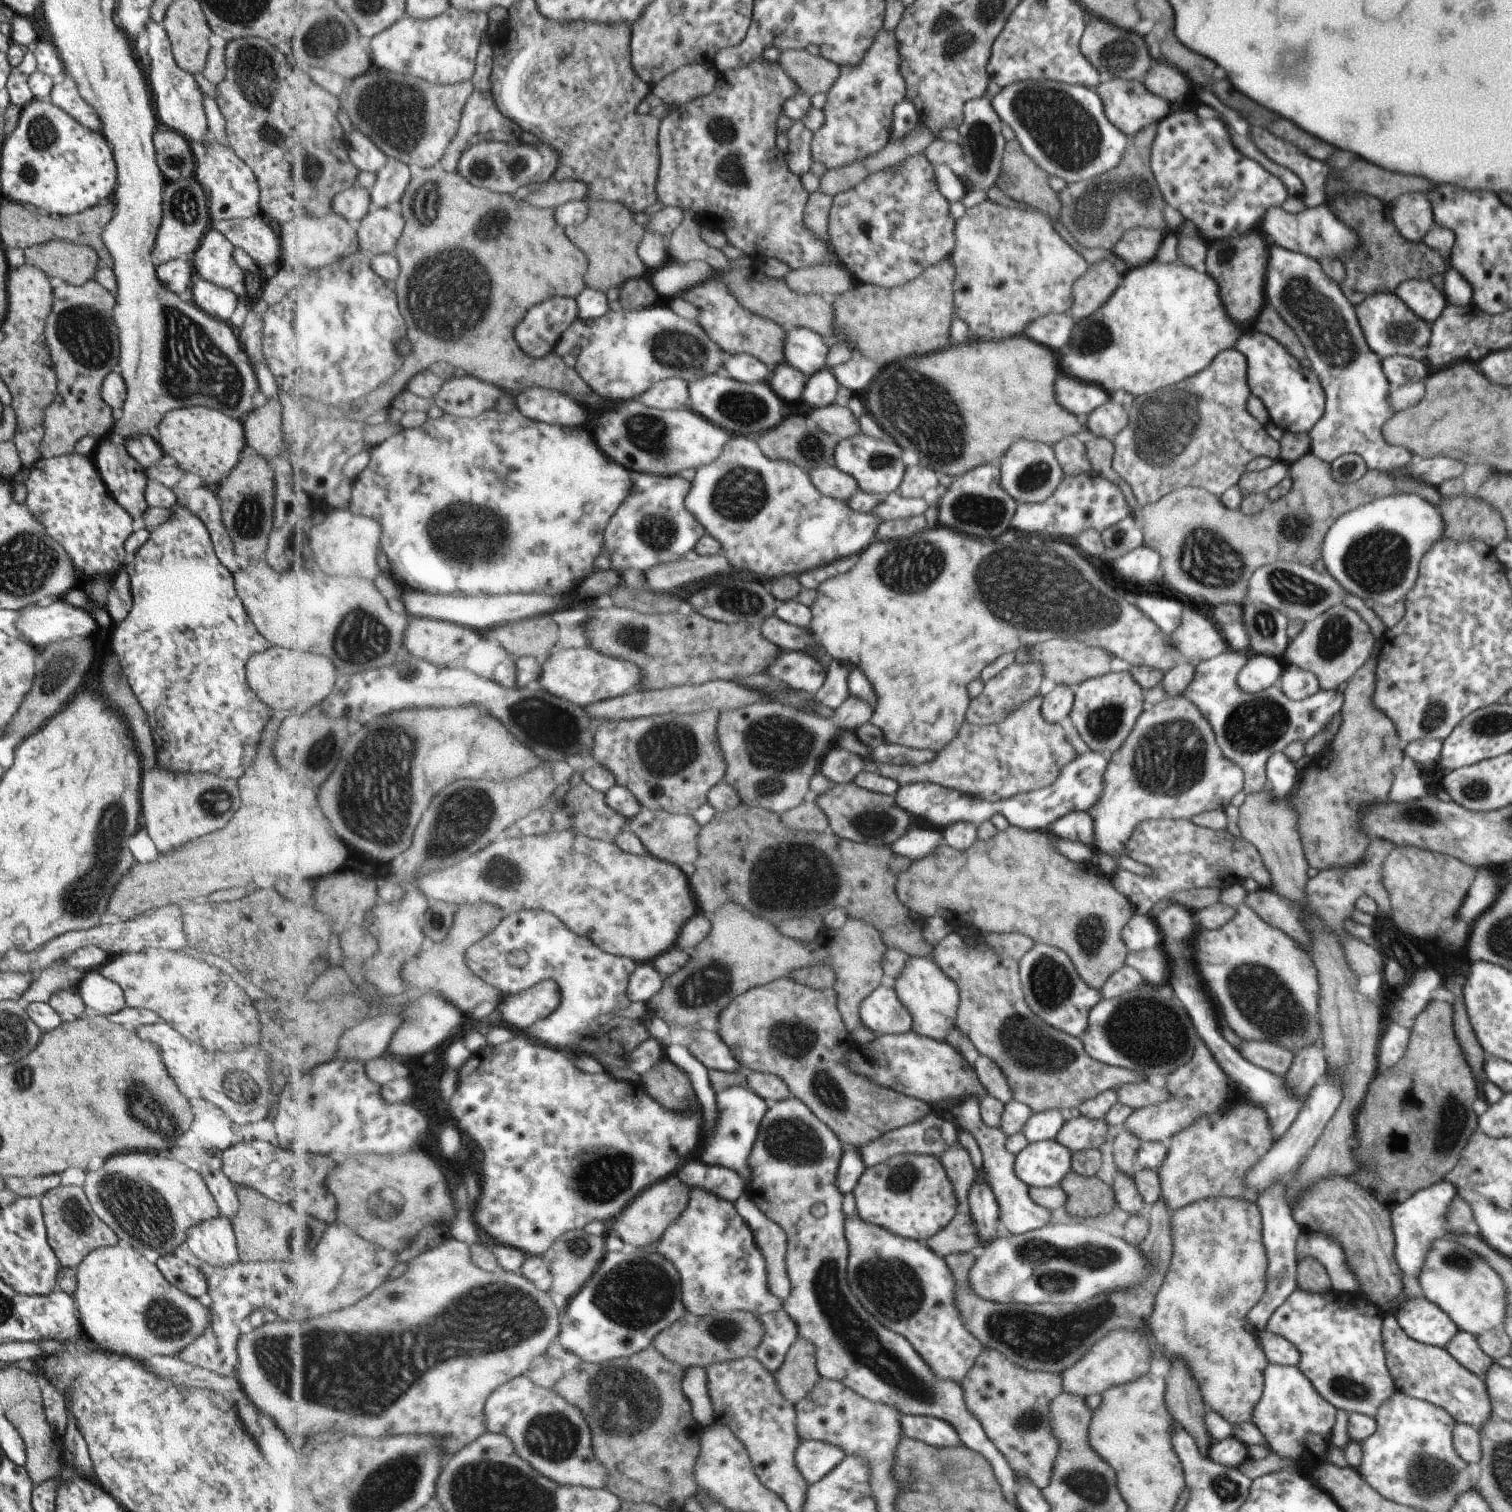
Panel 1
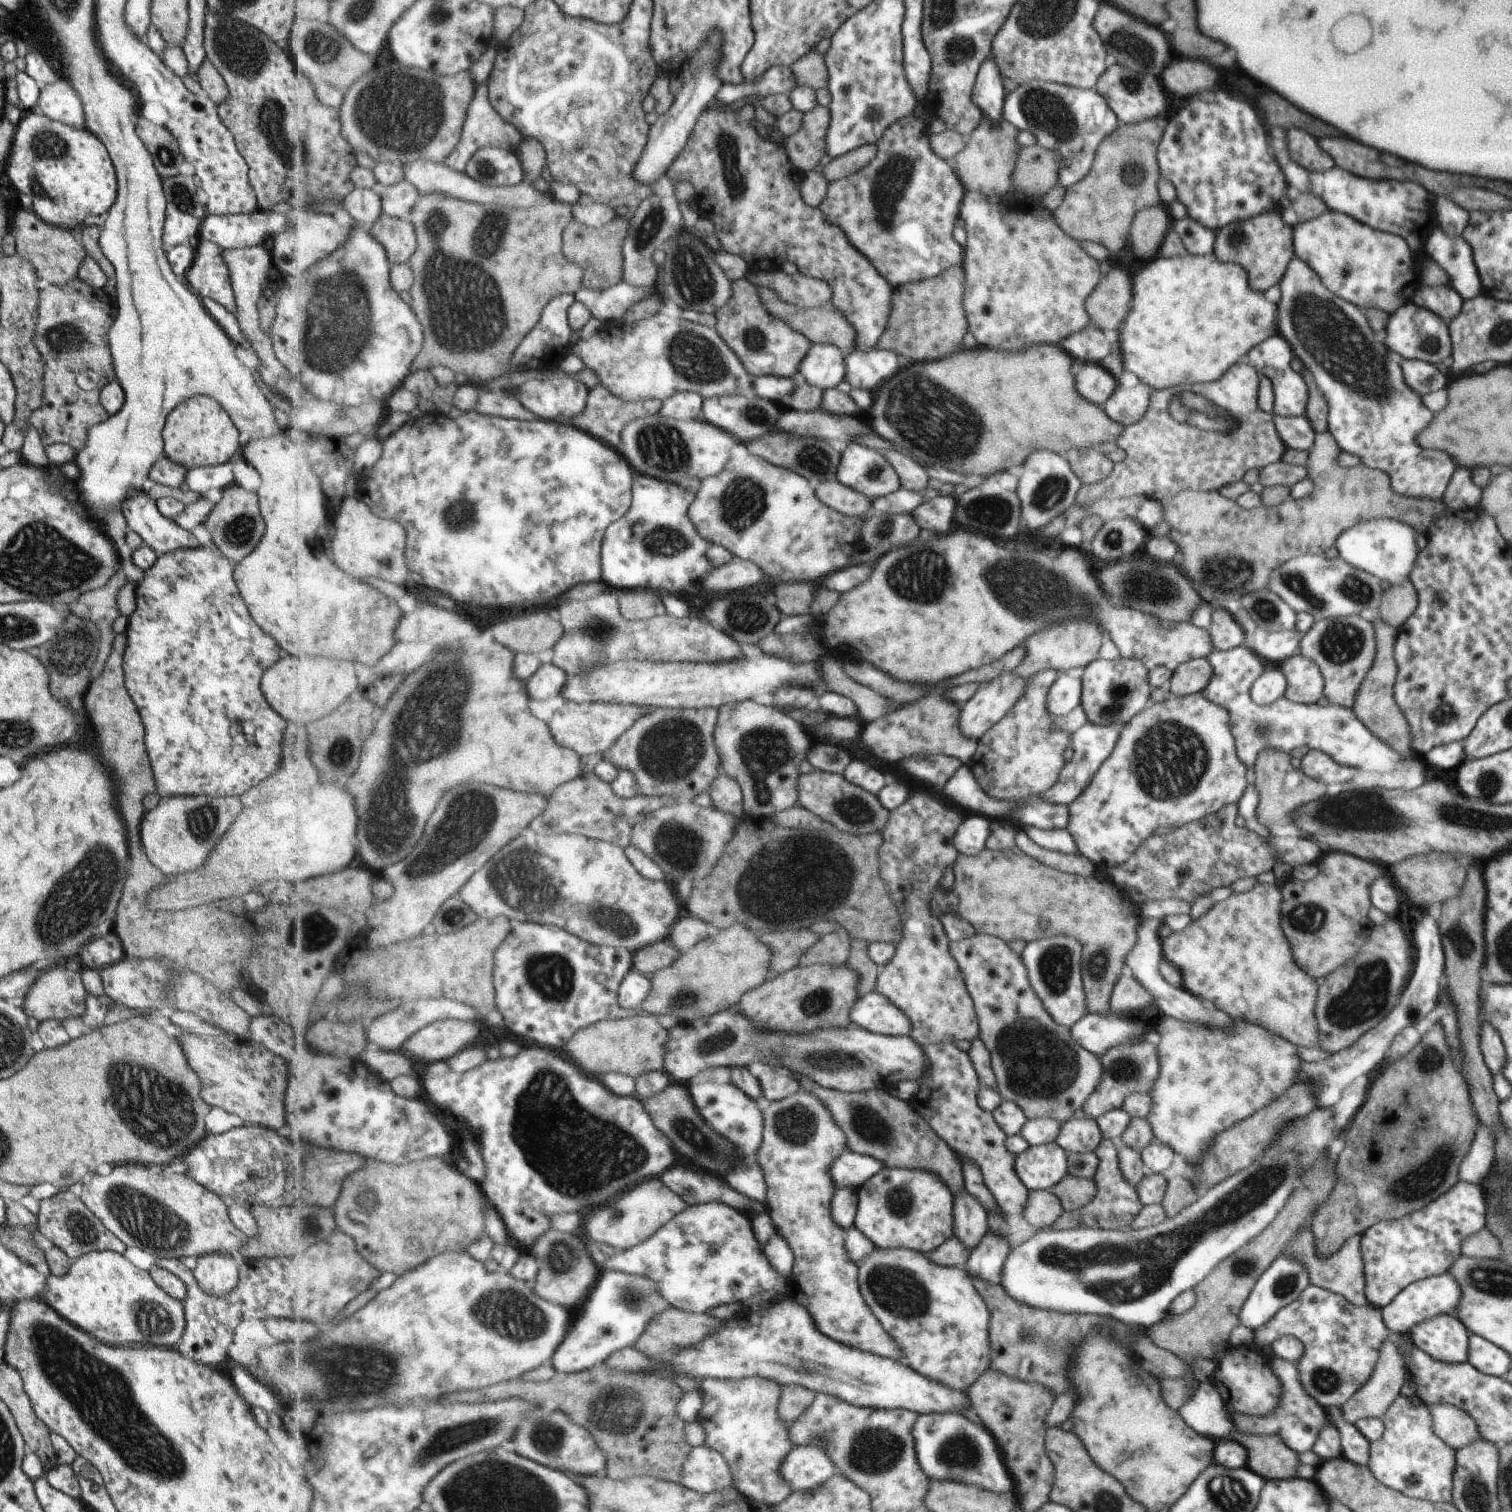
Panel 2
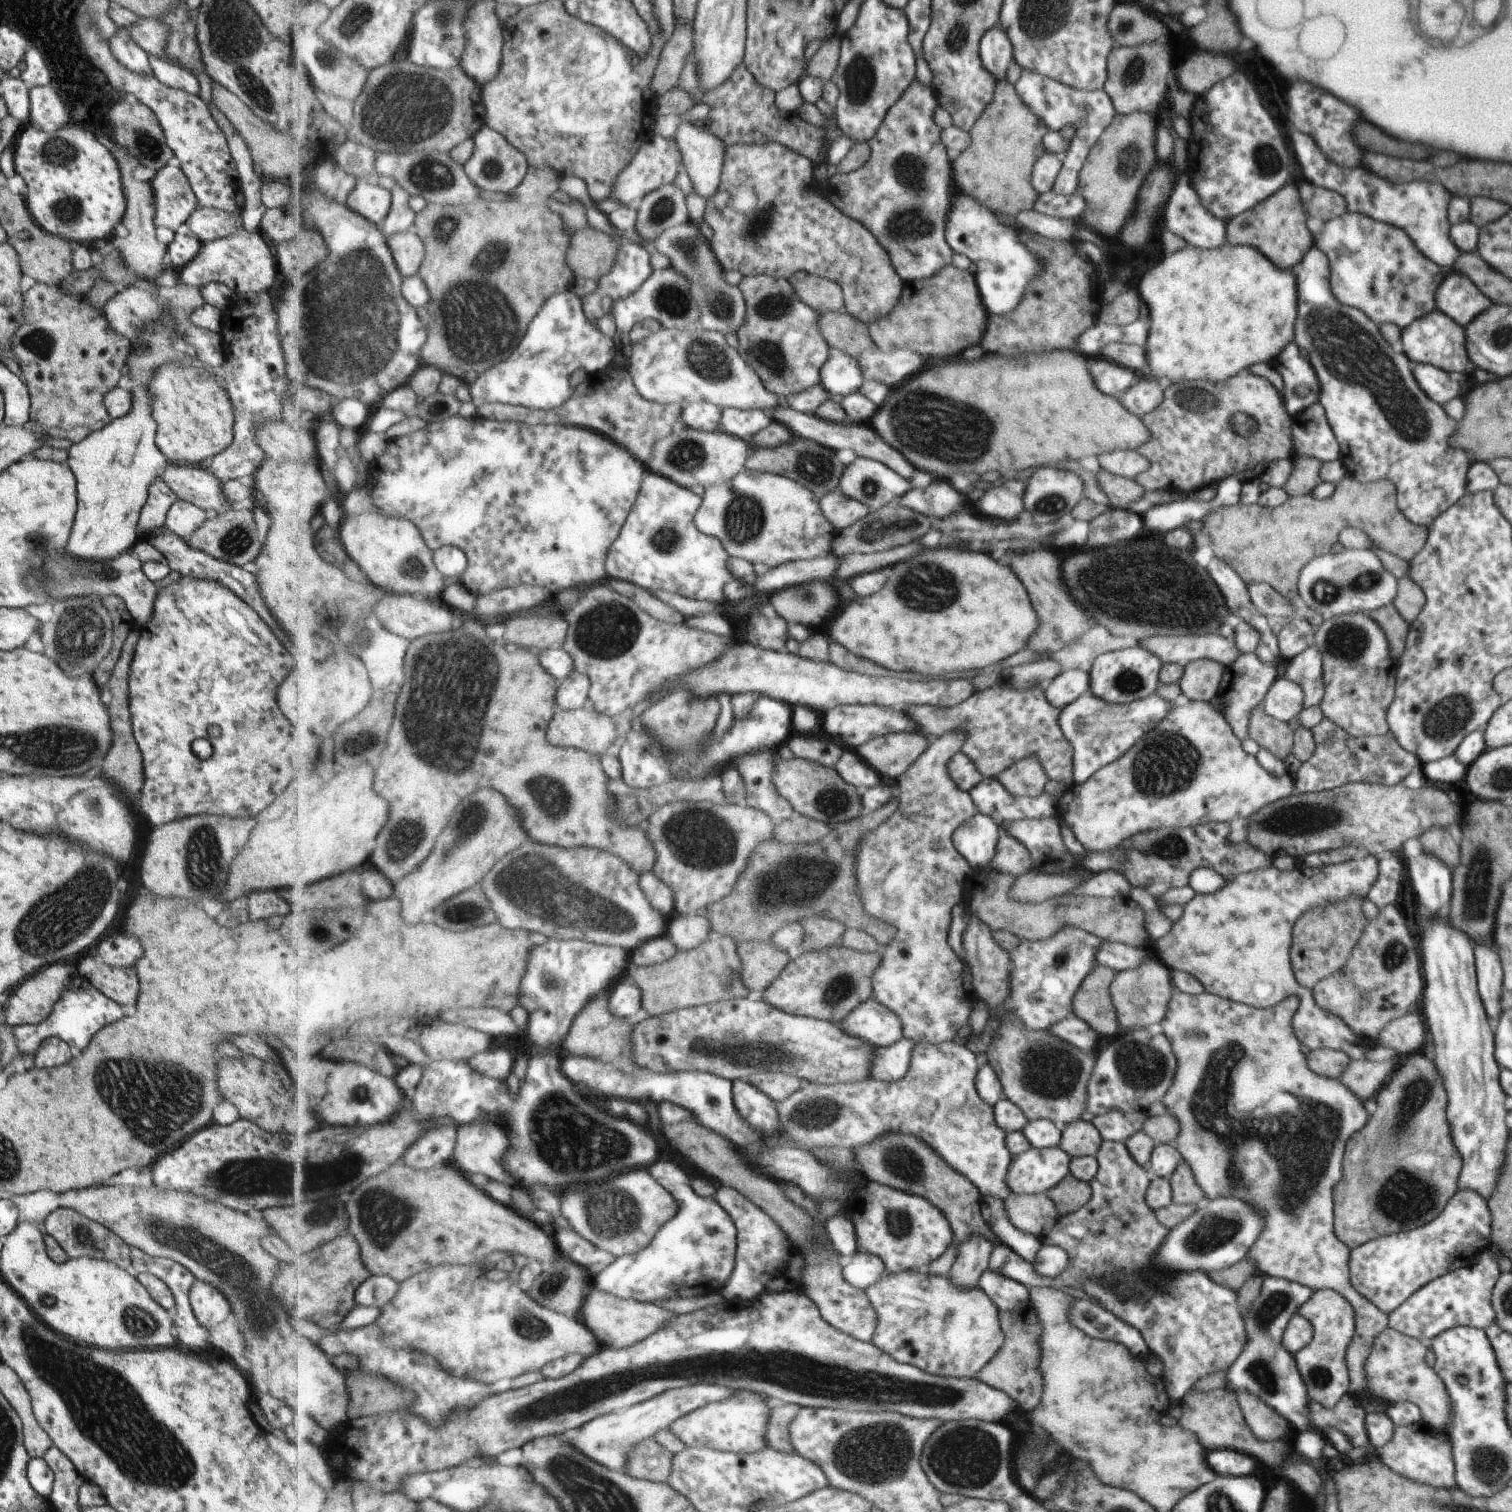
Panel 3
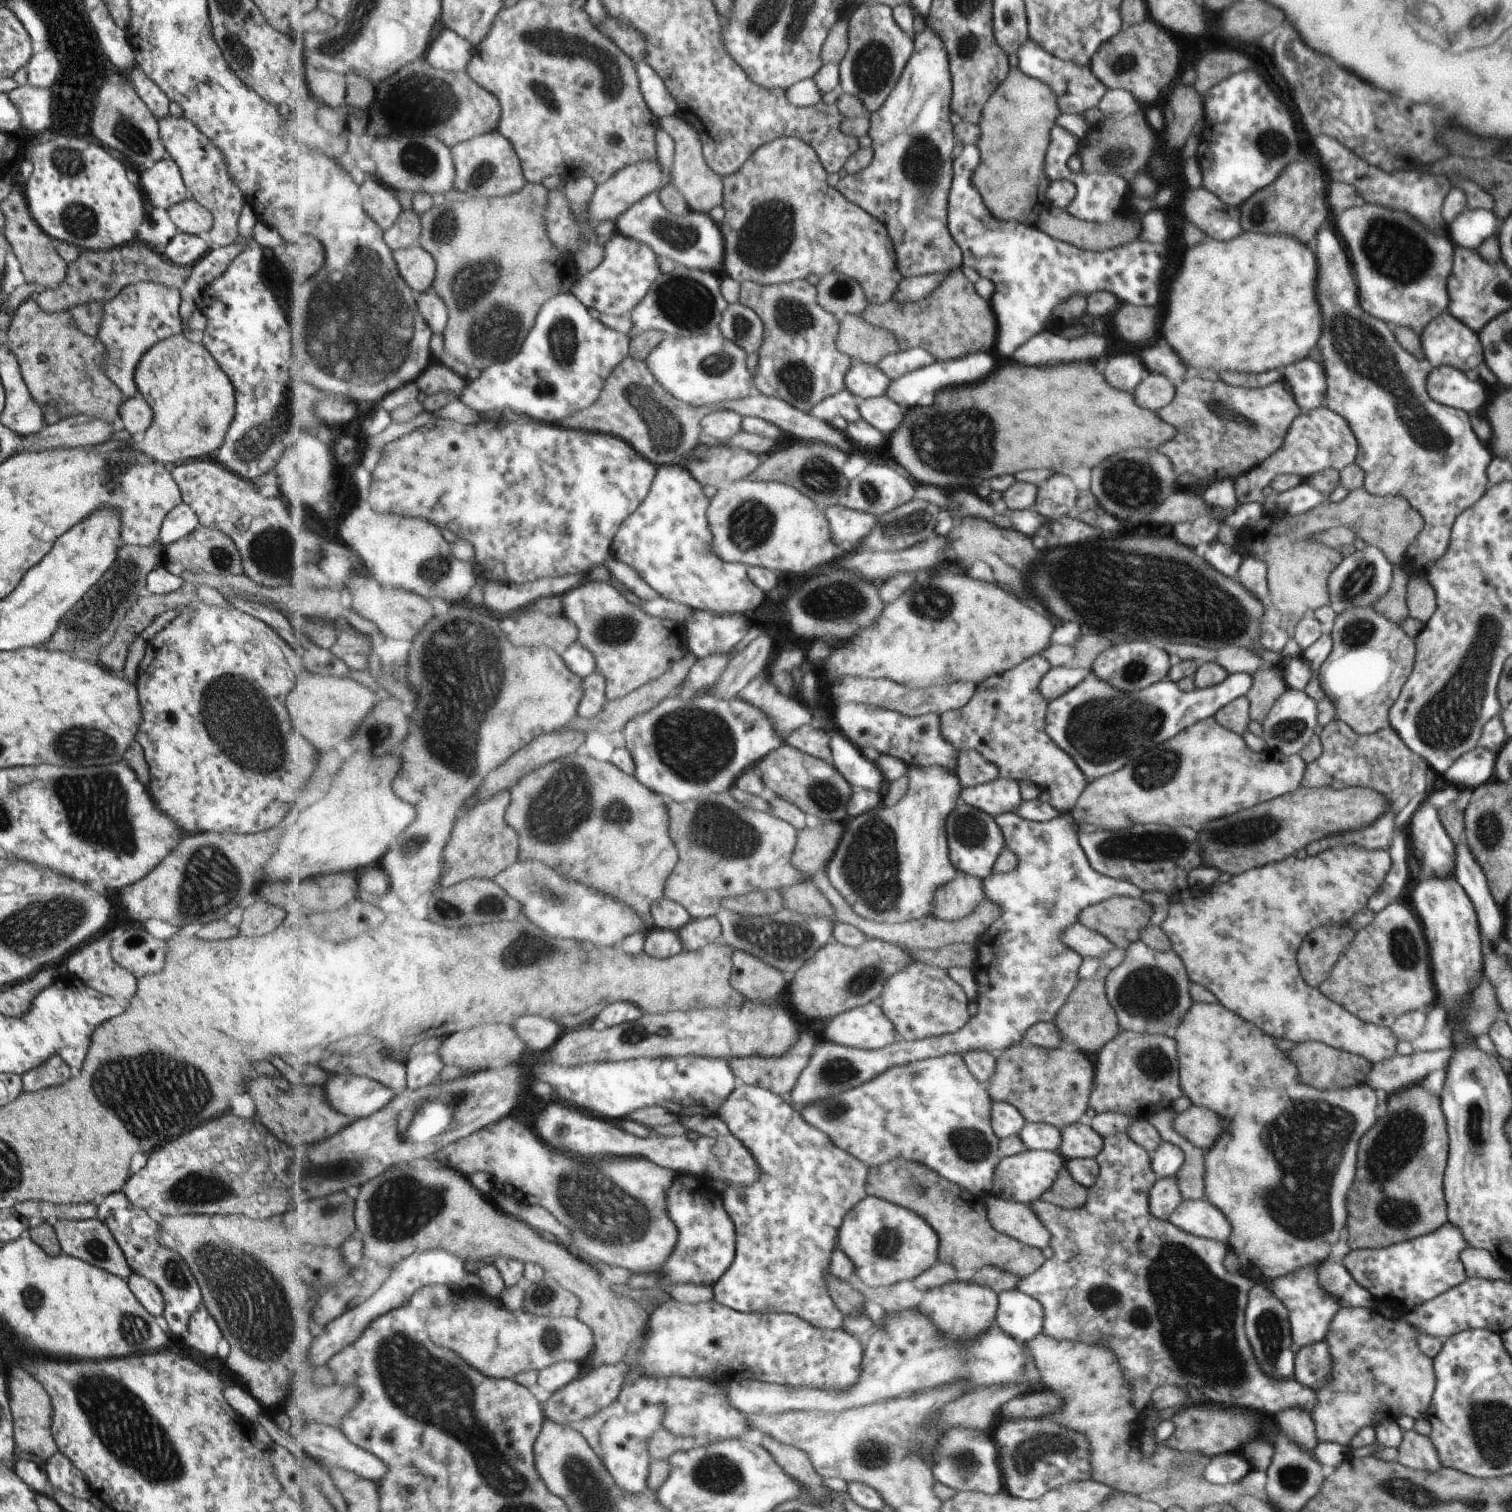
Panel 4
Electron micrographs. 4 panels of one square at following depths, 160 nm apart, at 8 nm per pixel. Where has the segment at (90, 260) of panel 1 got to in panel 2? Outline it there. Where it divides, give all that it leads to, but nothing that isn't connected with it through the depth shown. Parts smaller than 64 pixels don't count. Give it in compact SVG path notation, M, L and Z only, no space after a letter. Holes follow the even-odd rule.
M21 207L16 210L9 230L15 244L15 255L33 266L38 279L58 286L76 282L77 268L87 256L69 232L43 224L30 210L26 211Z

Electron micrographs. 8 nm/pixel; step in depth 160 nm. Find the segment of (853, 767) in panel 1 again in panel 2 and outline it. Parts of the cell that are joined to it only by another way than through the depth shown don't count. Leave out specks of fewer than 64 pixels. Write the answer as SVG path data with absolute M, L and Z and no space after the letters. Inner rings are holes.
M816 741L807 754L807 761L814 769L841 775L844 775L852 760L853 756L847 748L822 741Z

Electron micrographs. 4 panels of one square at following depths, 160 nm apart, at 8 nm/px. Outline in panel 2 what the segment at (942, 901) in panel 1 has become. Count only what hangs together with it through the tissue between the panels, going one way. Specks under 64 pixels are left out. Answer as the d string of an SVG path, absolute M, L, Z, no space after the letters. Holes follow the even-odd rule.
M1016 846L1003 851L993 851L985 847L975 856L963 856L963 854L960 856L961 858L957 860L957 866L953 870L955 888L951 892L947 890L942 893L938 887L938 890L933 893L933 914L938 917L955 912L959 918L963 918L974 927L975 933L995 936L1005 943L1011 940L1023 940L1027 944L1055 935L1071 936L1075 940L1079 940L1083 944L1081 977L1083 978L1088 1013L1107 1016L1112 989L1125 972L1125 954L1133 948L1133 944L1136 944L1137 914L1135 914L1133 906L1127 902L1127 895L1121 894L1121 890L1107 881L1103 875L1094 874L1085 877L1051 870L1049 866L1043 866L1041 862L1027 856Z

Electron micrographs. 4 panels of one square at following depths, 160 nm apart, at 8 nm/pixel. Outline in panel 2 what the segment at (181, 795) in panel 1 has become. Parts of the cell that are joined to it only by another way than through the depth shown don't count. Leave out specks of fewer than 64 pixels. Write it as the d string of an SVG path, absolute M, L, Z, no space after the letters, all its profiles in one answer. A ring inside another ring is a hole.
M167 796L159 798L153 810L142 815L138 826L139 840L147 860L165 877L181 876L197 870L217 840L221 840L225 828L241 812L241 802L231 796Z

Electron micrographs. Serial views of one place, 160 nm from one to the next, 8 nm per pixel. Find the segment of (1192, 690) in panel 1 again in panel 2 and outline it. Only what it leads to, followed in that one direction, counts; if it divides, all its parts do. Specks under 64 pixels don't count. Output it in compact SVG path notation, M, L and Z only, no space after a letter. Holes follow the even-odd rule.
M1239 646L1227 651L1213 651L1207 654L1206 658L1213 670L1209 684L1201 690L1200 694L1212 701L1213 704L1225 708L1228 712L1229 729L1232 730L1233 741L1236 742L1237 757L1240 758L1241 764L1245 764L1245 768L1254 766L1257 754L1263 748L1269 750L1277 750L1277 752L1290 752L1293 748L1299 746L1307 746L1308 749L1321 750L1325 754L1329 754L1329 758L1335 760L1335 764L1341 766L1353 766L1361 770L1369 770L1369 772L1385 772L1385 764L1395 764L1395 766L1403 766L1403 764L1411 764L1413 760L1403 760L1403 758L1415 758L1412 756L1401 756L1397 750L1393 752L1393 748L1389 748L1389 744L1385 744L1381 738L1373 736L1359 718L1355 716L1349 708L1345 706L1335 706L1335 704L1297 704L1292 701L1287 701L1283 697L1271 704L1257 705L1251 696L1252 684L1257 679L1257 676L1263 672L1265 662L1259 657L1257 652L1249 650L1243 646Z

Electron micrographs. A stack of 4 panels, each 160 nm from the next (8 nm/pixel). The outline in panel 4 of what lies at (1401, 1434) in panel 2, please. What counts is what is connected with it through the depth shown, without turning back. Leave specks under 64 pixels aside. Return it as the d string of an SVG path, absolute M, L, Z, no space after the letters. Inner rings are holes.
M1413 1430L1403 1431L1402 1434L1403 1438L1396 1448L1397 1456L1394 1462L1411 1470L1439 1470L1441 1463L1431 1438Z

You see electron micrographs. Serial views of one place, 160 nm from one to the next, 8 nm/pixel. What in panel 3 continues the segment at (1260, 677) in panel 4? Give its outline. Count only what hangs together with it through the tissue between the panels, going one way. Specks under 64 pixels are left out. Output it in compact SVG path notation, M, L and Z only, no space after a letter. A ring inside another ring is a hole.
M1261 704L1257 706L1250 716L1249 736L1259 749L1267 750L1280 761L1291 764L1292 732L1293 728L1275 721L1262 710Z

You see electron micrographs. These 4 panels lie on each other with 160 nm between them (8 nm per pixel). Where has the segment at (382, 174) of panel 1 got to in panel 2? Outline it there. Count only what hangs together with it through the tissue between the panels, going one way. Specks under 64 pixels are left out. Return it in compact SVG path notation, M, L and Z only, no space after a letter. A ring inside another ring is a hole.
M403 180L403 182L399 182L399 186L395 184L389 188L380 185L379 193L383 198L384 214L406 221L411 220L413 206L417 204L421 194L409 180Z

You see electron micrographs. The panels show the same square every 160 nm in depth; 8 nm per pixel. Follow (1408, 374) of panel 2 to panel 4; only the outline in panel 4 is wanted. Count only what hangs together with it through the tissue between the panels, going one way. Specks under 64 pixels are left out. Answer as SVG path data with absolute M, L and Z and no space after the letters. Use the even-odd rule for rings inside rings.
M1434 367L1429 370L1426 392L1435 403L1459 408L1463 412L1475 412L1483 406L1485 390L1480 380L1468 380L1455 368Z

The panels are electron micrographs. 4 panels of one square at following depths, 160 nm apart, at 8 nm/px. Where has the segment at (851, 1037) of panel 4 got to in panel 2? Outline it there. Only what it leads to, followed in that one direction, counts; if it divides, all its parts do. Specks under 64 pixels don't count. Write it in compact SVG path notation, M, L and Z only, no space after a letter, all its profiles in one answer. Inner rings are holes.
M874 991L859 998L850 1013L853 1024L886 1036L912 1036L911 1018L887 996Z

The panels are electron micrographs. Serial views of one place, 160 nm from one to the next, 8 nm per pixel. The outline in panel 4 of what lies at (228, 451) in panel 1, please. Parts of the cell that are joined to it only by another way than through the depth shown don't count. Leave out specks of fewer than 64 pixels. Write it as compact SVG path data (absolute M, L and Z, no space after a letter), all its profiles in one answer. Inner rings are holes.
M181 333L155 342L139 358L133 372L133 384L153 412L149 428L134 442L109 438L93 446L93 452L113 452L134 447L156 462L172 467L193 459L208 458L221 446L233 420L234 390L221 366L199 342Z

